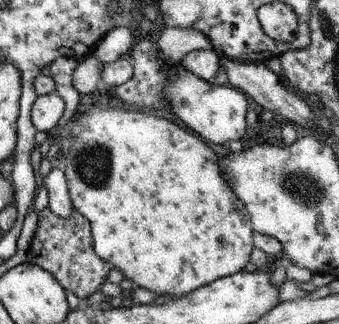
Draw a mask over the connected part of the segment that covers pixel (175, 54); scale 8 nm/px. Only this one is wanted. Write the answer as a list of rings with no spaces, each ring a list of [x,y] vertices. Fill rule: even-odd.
[[[162,27],[159,38],[155,40],[158,47],[158,58],[167,64],[175,64],[192,50],[212,50],[208,37],[197,30],[176,27]]]

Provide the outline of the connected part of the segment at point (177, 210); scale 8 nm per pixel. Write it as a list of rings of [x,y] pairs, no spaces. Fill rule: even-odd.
[[[92,108],[88,112],[78,114],[76,124],[70,128],[71,133],[67,138],[59,139],[62,146],[61,162],[63,172],[67,180],[67,188],[73,208],[88,219],[91,224],[92,246],[94,252],[100,260],[112,264],[112,268],[118,268],[126,280],[131,280],[140,288],[156,292],[157,296],[169,294],[172,296],[170,301],[178,300],[179,297],[186,296],[190,292],[198,290],[207,284],[212,284],[219,278],[232,276],[245,270],[246,264],[251,260],[251,252],[254,248],[254,230],[251,227],[251,220],[246,207],[240,198],[224,180],[220,166],[219,157],[216,152],[202,142],[196,134],[190,134],[188,130],[180,128],[170,120],[158,117],[156,114],[148,113],[146,110],[134,112],[131,110]]]

